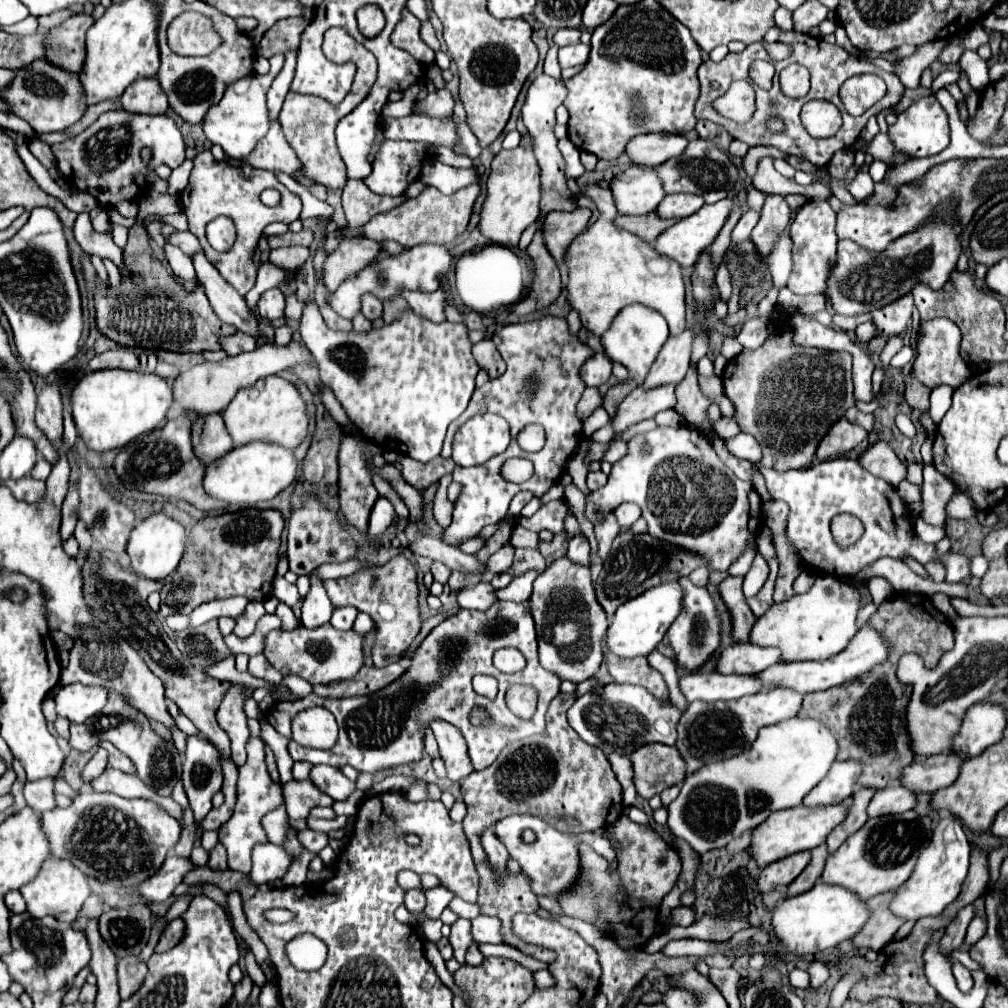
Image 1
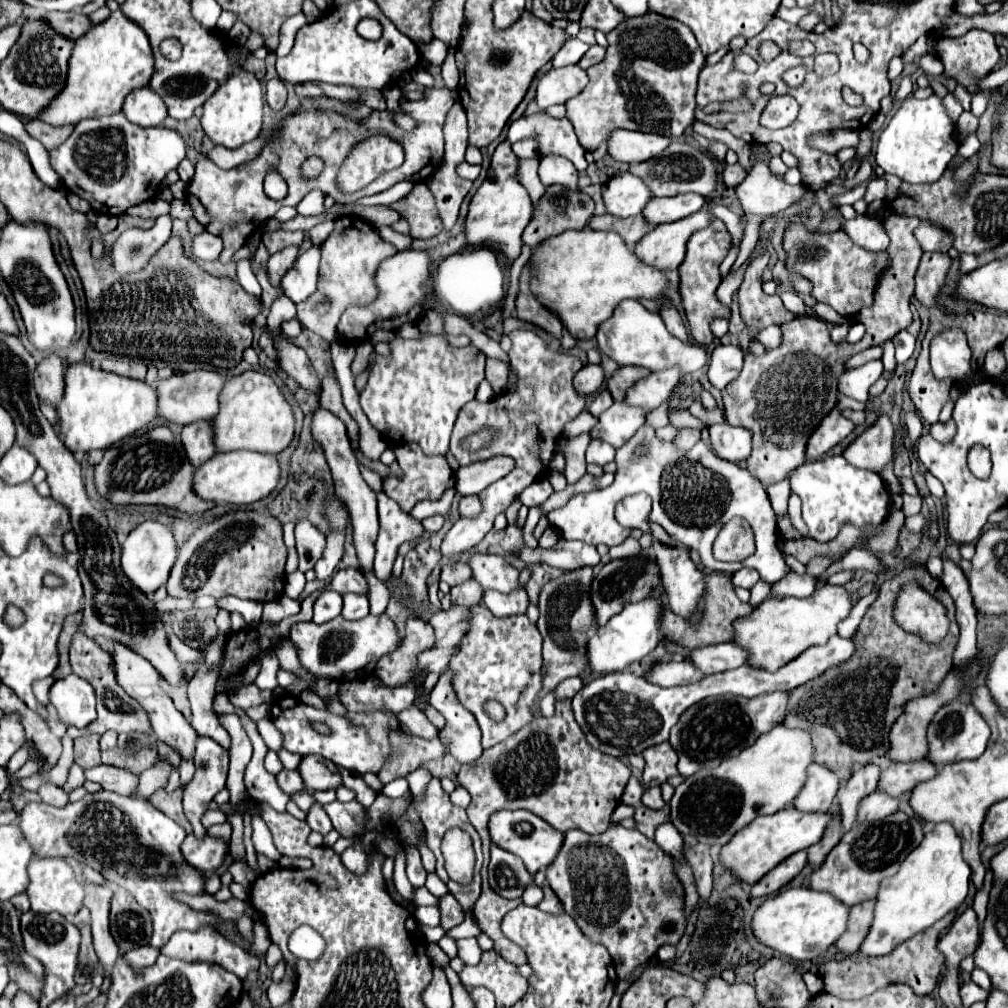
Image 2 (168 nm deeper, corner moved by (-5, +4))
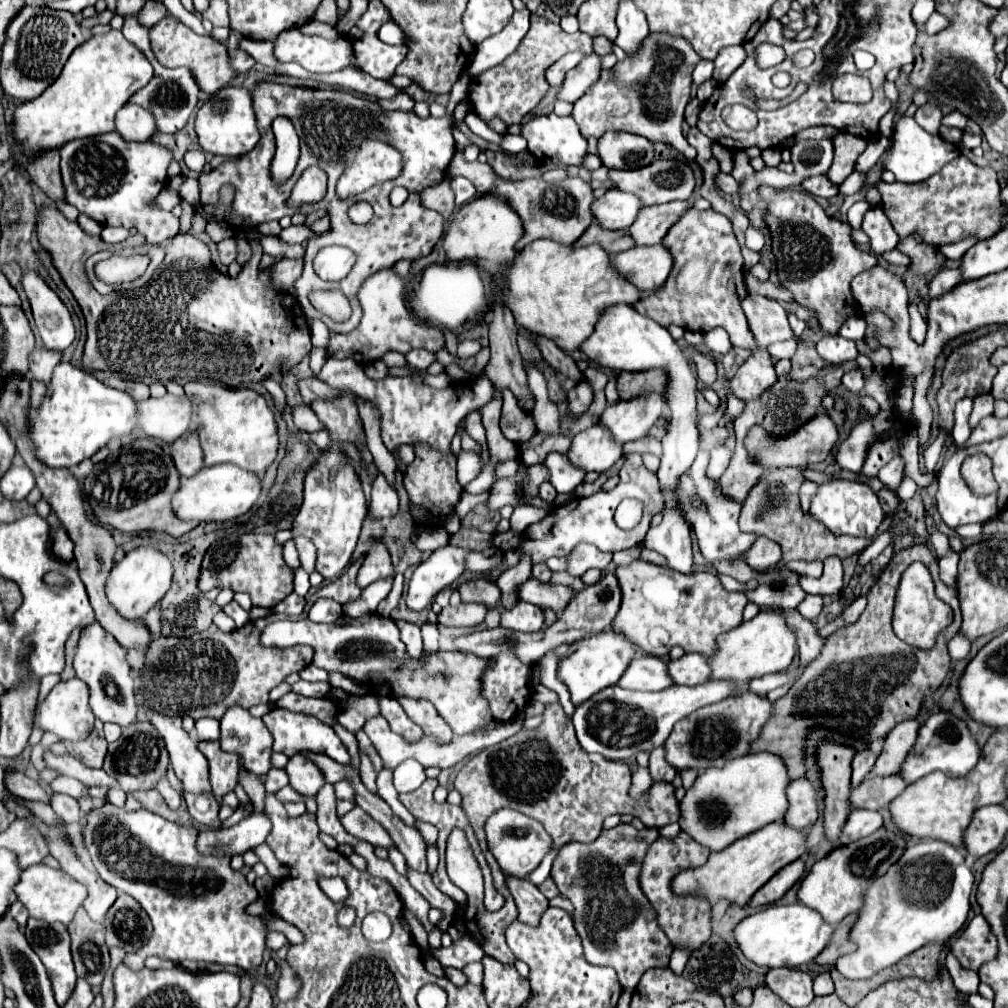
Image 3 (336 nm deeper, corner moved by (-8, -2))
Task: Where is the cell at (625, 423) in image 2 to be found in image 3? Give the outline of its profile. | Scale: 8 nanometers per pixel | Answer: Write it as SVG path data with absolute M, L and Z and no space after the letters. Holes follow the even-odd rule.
M592 426L584 432L578 432L572 438L572 444L566 452L572 466L582 468L584 472L606 472L622 458L622 446L612 442L608 430Z

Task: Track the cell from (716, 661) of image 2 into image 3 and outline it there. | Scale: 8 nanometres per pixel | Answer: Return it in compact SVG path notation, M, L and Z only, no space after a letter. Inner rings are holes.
M684 654L678 660L666 662L668 676L674 686L696 686L708 682L708 658L700 654Z

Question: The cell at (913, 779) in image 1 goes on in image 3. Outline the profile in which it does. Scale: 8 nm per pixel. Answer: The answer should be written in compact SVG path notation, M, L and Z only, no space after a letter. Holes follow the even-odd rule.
M870 776L864 782L860 782L860 786L852 788L850 792L850 808L864 808L864 810L880 810L884 806L888 806L892 802L892 798L896 798L902 790L906 788L906 784L898 778L898 776Z

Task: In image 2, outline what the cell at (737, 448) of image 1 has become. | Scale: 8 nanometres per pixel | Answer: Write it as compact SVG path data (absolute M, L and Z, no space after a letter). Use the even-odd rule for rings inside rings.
M715 424L709 428L709 434L717 454L729 462L745 460L753 448L753 434L741 426Z

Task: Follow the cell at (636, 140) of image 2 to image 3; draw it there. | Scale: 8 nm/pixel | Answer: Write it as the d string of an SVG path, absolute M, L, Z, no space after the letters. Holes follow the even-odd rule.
M606 132L598 138L598 156L606 168L642 168L654 160L654 146L644 136Z

